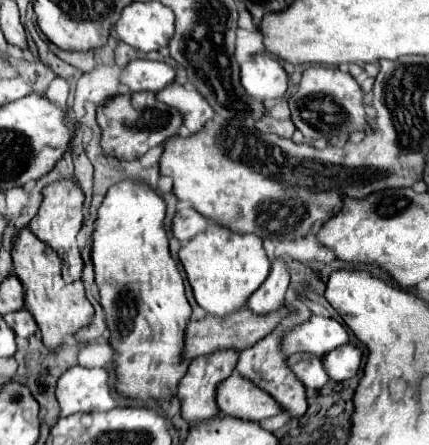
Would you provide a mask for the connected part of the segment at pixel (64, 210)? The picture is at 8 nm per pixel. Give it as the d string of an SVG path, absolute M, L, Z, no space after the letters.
M63 180L63 182L51 184L43 190L43 202L41 202L39 214L29 224L31 232L59 254L59 258L63 262L63 280L65 282L81 280L81 274L83 274L83 260L81 260L79 246L77 246L77 234L79 234L81 224L83 224L83 212L81 212L83 210L83 198L85 196L75 182Z

